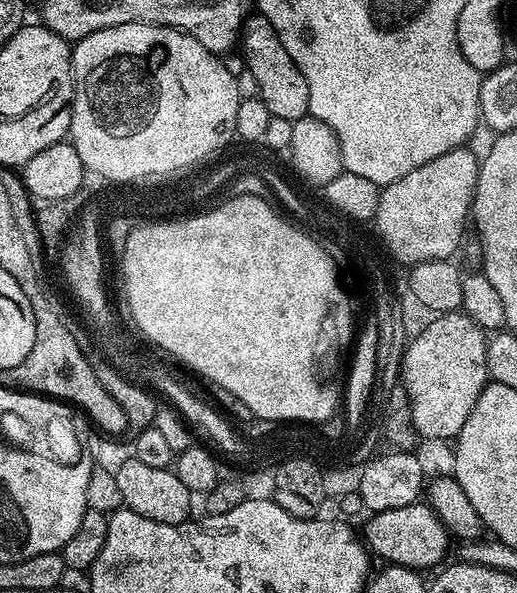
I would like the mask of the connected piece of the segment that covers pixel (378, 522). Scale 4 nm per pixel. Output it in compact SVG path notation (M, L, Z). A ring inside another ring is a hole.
M427 504L393 507L393 511L371 513L368 518L363 533L361 529L361 540L378 560L380 557L383 563L404 565L416 571L434 570L444 564L443 556L447 553L449 534L441 519L437 519Z

